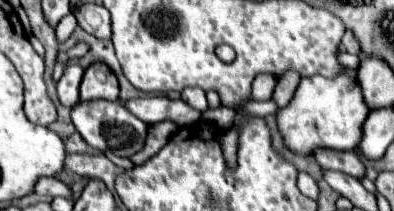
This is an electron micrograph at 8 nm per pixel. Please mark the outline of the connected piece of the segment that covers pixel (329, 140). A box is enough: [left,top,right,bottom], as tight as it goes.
[276,76,370,156]

